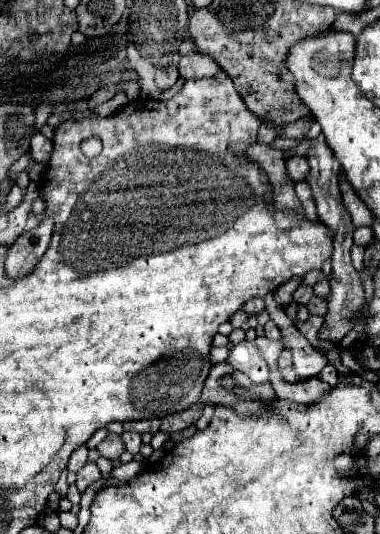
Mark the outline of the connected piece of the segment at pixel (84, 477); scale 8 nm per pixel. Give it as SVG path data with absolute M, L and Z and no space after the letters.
M87 462L87 464L77 472L77 488L79 488L79 492L83 494L83 492L85 492L85 488L87 488L89 484L97 482L99 478L101 478L101 472L99 472L97 464Z

